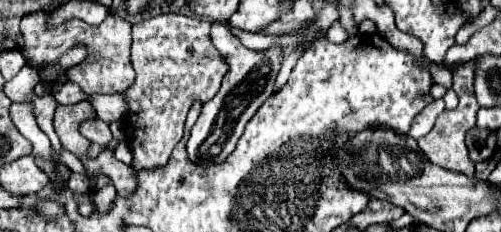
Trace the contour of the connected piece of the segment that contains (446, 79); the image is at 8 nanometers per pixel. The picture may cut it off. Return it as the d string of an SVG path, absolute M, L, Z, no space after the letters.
M426 62L423 67L430 71L436 84L442 85L447 89L452 87L452 75L446 66Z

